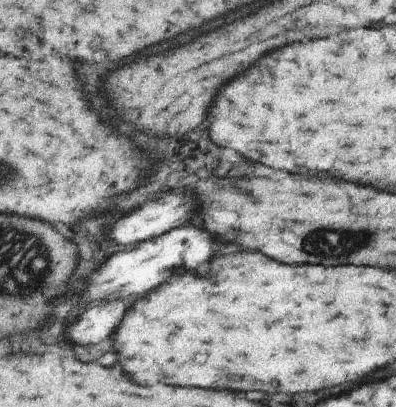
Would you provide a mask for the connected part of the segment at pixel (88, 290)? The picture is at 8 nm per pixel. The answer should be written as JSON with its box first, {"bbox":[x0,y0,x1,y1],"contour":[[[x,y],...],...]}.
{"bbox":[82,226,222,302],"contour":[[[182,226],[172,232],[166,232],[158,240],[142,242],[132,250],[115,252],[107,261],[94,269],[85,278],[82,300],[84,302],[110,302],[110,300],[128,300],[132,296],[144,296],[152,290],[156,290],[162,282],[172,278],[176,272],[184,270],[198,270],[198,274],[210,272],[210,260],[214,258],[216,248],[222,244],[214,242],[214,238],[196,226]]]}

